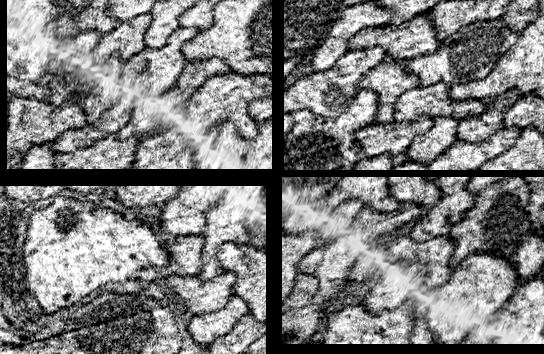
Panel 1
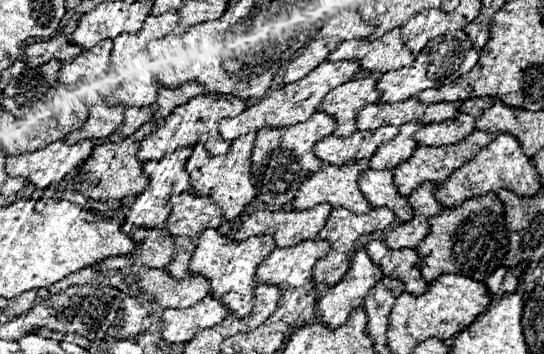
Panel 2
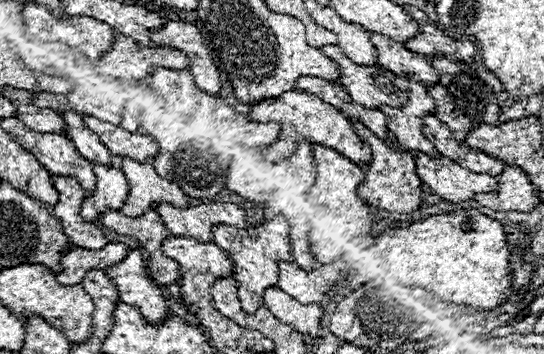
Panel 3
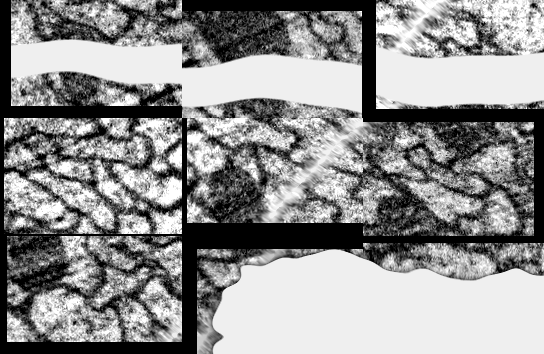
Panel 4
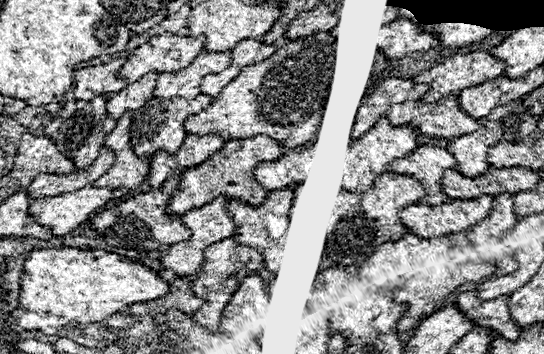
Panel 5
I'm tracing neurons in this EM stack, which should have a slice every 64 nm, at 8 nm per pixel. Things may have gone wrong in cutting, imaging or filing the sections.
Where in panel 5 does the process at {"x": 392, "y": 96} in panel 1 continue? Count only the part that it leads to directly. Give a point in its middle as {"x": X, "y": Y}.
{"x": 427, "y": 166}

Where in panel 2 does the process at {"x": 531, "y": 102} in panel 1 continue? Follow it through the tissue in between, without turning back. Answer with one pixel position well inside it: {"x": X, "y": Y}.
{"x": 535, "y": 131}

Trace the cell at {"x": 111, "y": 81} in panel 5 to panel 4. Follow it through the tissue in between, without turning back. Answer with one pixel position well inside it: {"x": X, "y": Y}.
{"x": 465, "y": 33}

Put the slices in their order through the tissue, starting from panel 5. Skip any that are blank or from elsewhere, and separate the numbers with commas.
5, 4, 2, 3, 1

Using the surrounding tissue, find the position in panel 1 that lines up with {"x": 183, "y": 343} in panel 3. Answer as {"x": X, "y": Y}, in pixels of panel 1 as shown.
{"x": 343, "y": 335}

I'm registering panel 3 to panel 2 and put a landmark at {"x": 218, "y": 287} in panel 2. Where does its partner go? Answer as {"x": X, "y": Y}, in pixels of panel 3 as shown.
{"x": 273, "y": 285}

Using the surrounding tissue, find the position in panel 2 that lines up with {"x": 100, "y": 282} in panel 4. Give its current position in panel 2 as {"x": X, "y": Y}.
{"x": 412, "y": 269}

